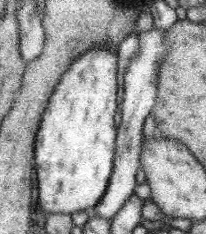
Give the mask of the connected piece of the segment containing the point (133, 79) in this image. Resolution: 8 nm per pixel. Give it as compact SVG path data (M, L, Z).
M154 25L147 31L138 34L140 41L140 49L137 54L129 60L124 72L119 75L119 103L121 105L121 119L118 126L115 128L115 151L111 161L111 178L108 181L108 187L105 188L104 195L101 196L99 203L91 212L99 217L110 218L120 205L123 205L127 198L133 194L135 187L135 173L141 166L140 153L142 150L142 127L155 101L155 63L159 61L159 57L163 55L163 41L161 41L163 31L154 28Z

